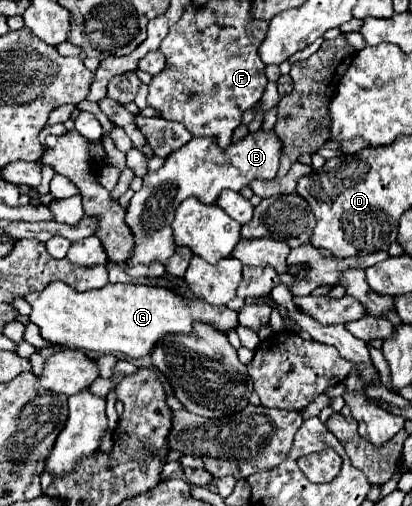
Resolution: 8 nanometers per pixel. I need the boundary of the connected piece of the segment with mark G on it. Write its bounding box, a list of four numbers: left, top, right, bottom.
[25,282,239,358]

